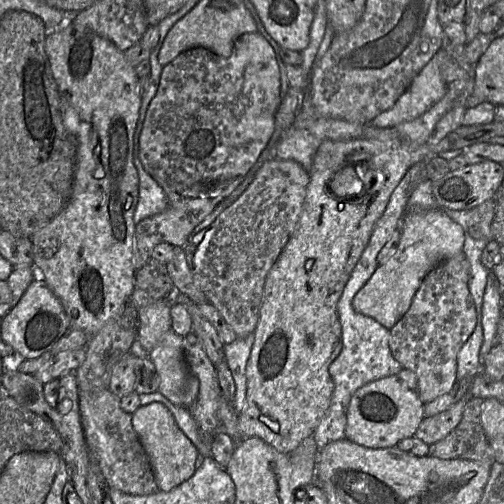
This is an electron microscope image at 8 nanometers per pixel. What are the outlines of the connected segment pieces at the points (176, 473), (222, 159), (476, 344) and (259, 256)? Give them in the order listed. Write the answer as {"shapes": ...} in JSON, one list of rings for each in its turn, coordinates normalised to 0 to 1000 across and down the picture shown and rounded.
{"shapes":[[[[321,800],[278,806],[262,821],[262,843],[296,909],[315,974],[339,974],[385,942],[399,903]]],[[[512,62],[482,67],[470,75],[460,105],[452,113],[435,111],[409,95],[389,93],[357,105],[347,117],[323,131],[310,188],[296,206],[280,260],[276,313],[288,339],[323,373],[333,395],[333,409],[323,421],[292,431],[270,446],[264,486],[268,542],[302,512],[304,496],[313,484],[331,480],[345,490],[367,490],[385,454],[484,357],[528,294],[546,258],[546,226],[556,202],[556,143],[546,105],[538,89]]],[[[946,633],[942,655],[909,700],[907,754],[940,752],[954,740],[952,694],[958,675],[956,639],[954,633]]],[[[534,317],[526,321],[516,337],[508,343],[500,363],[496,363],[486,381],[458,409],[437,423],[427,438],[411,454],[391,460],[381,474],[381,484],[385,488],[393,488],[381,524],[373,520],[385,556],[397,573],[405,579],[413,595],[427,607],[446,637],[460,649],[472,671],[486,671],[494,663],[504,661],[508,655],[514,637],[530,546],[589,452],[605,399],[611,363],[613,345],[591,321],[583,317]]]]}

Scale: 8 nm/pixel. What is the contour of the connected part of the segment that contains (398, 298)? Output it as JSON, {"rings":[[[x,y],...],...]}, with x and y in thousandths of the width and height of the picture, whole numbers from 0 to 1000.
{"rings":[[[875,413],[806,419],[792,460],[788,500],[764,524],[748,530],[698,601],[706,619],[740,631],[770,655],[810,619],[845,546],[877,518],[919,500],[923,476],[915,448]]]}

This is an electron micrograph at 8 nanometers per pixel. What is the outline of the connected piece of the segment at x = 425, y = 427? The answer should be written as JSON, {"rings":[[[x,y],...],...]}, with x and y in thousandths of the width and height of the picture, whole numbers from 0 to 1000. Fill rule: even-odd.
{"rings":[[[931,788],[915,792],[887,813],[861,825],[841,827],[823,859],[823,867],[849,883],[883,869],[915,837],[929,792]]]}

